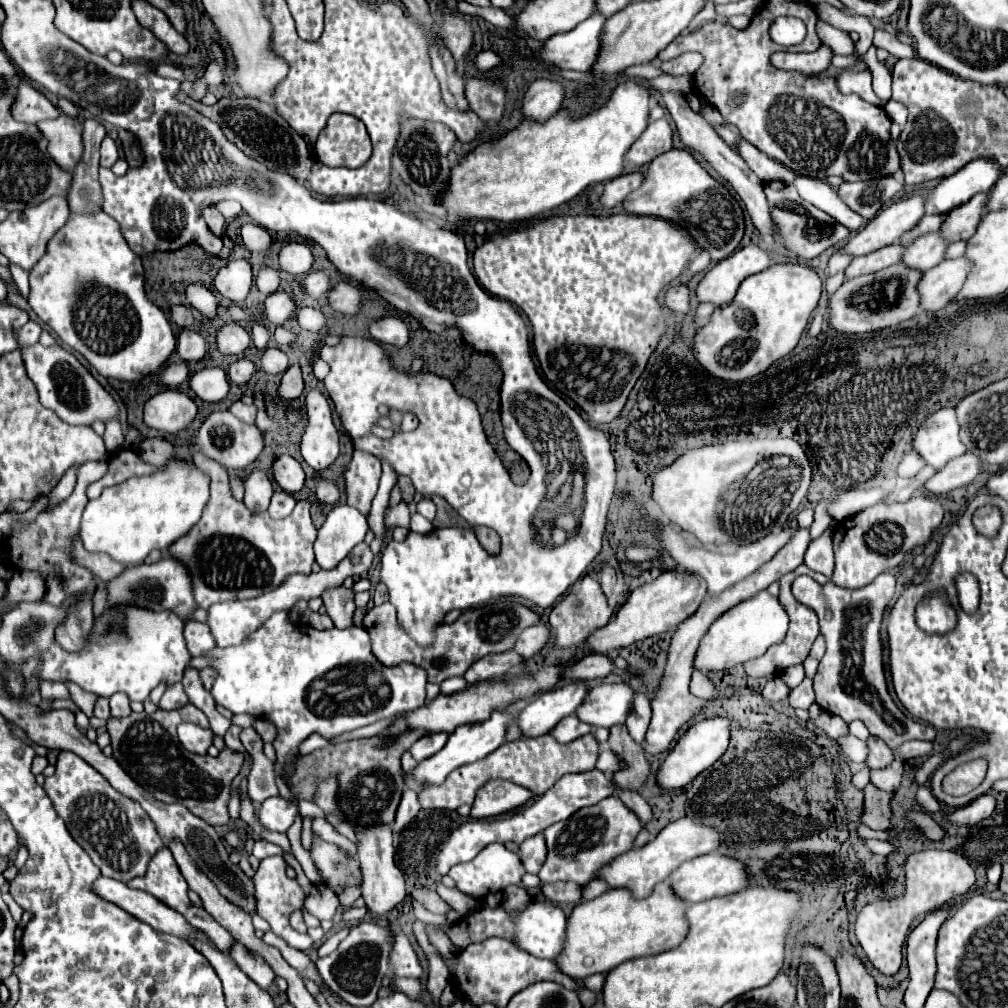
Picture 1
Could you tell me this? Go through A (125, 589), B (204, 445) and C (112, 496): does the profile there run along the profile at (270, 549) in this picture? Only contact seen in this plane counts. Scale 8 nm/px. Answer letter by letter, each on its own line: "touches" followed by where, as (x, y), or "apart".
A: touches (188, 575)
B: touches (215, 461)
C: touches (205, 506)

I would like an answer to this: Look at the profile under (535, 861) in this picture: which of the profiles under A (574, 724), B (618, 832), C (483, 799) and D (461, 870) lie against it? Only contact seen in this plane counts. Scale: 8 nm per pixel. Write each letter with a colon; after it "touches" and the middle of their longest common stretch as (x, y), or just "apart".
A: apart
B: touches (546, 852)
C: apart
D: touches (521, 863)

